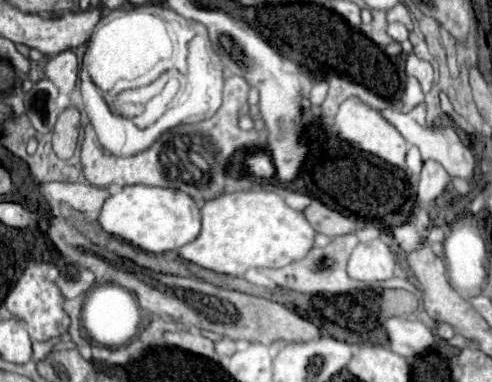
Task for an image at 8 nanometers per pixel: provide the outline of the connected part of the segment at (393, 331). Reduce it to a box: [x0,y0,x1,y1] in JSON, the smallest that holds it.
[384,317,434,359]

